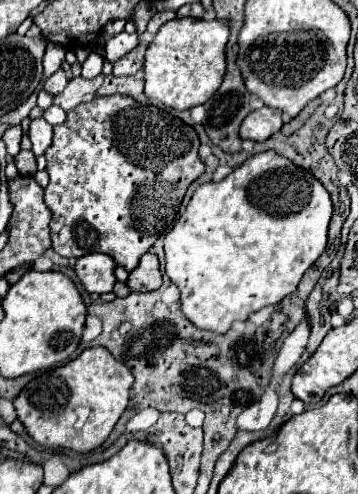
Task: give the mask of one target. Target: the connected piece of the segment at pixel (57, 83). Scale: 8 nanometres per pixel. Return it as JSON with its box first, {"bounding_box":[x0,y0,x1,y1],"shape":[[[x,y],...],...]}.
{"bounding_box":[43,69,67,95],"shape":[[[59,69],[57,73],[53,73],[45,83],[43,83],[43,89],[45,91],[49,91],[49,93],[53,93],[53,95],[57,95],[57,93],[61,93],[63,89],[65,89],[65,85],[67,85],[67,75],[65,75],[65,71],[63,69]]]}

